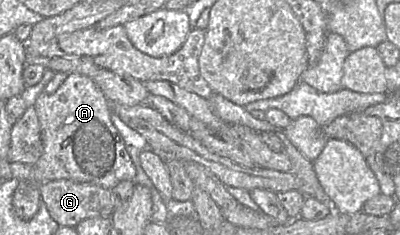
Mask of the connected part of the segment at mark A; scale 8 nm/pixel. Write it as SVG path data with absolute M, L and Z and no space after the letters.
M67 73L66 79L53 94L42 92L37 97L34 108L41 128L42 155L32 166L29 181L39 186L53 180L69 179L111 190L121 181L135 180L137 171L122 136L111 120L110 102L92 78Z

